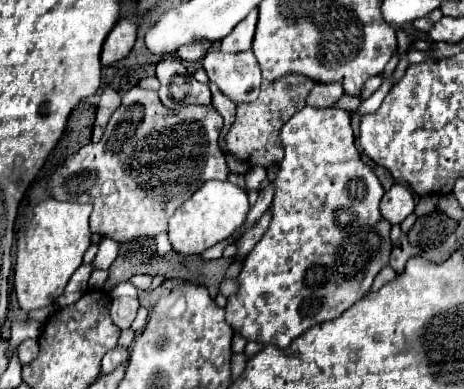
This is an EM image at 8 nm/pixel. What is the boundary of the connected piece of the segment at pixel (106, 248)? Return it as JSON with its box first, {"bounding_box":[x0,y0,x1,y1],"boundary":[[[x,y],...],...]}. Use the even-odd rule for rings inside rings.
{"bounding_box":[92,238,118,270],"boundary":[[[102,238],[100,252],[92,264],[94,264],[94,268],[100,268],[100,270],[110,268],[110,264],[116,260],[116,256],[118,256],[118,242],[112,238]]]}

